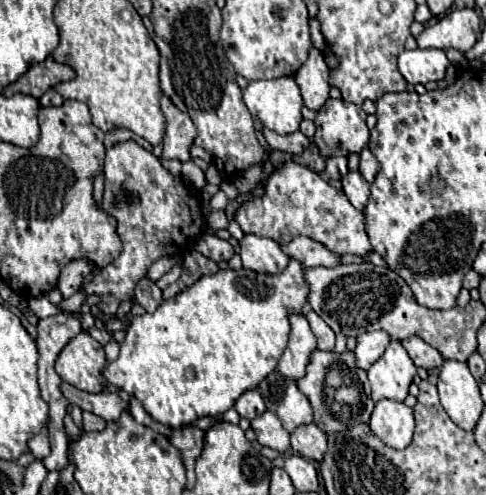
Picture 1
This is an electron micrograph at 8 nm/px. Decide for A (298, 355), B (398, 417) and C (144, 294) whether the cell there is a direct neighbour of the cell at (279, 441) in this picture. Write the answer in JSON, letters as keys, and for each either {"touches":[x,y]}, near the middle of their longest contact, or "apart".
{"A":"apart","B":"apart","C":"apart"}

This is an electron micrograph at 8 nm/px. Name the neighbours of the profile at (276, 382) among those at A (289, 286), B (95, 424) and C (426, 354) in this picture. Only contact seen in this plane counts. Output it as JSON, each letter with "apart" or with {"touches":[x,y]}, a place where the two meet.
{"A":{"touches":[266,376]},"B":"apart","C":"apart"}

